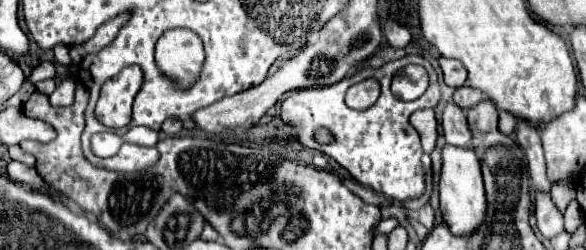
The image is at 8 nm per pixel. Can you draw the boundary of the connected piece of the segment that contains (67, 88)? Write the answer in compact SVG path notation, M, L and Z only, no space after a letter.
M72 76L70 78L64 78L58 84L58 88L50 94L50 104L52 106L68 106L68 104L72 104L74 90L76 90L76 80Z

